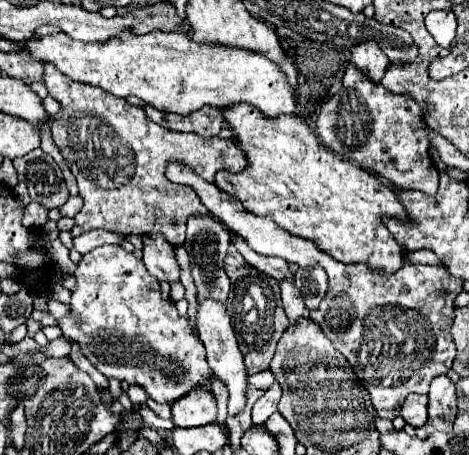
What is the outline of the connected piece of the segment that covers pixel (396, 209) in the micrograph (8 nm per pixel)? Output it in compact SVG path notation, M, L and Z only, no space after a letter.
M235 104L223 108L223 120L233 130L241 150L245 152L247 166L237 174L231 174L229 170L219 170L213 182L219 190L237 198L251 214L271 218L283 230L311 240L321 252L343 264L367 264L373 270L385 270L387 274L399 270L399 266L405 262L403 248L391 238L381 220L383 214L391 214L397 218L403 218L405 214L393 190L381 184L367 170L327 150L313 134L313 130L297 116L263 118L263 114L255 110L255 106Z

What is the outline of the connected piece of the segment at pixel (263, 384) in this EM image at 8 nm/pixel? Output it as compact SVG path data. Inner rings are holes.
M261 372L261 374L253 374L253 376L249 376L249 384L255 386L255 388L269 388L273 382L275 382L273 376L267 374L267 372Z

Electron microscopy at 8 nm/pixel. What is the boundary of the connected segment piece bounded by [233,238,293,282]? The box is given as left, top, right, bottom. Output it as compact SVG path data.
M233 238L233 246L243 254L243 258L255 266L259 272L275 278L275 280L291 280L291 270L287 268L287 262L283 262L283 258L263 258L259 254L255 254L245 242L239 242L239 238Z

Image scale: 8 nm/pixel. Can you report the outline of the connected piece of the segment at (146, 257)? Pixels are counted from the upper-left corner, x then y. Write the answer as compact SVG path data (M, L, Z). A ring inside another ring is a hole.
M145 234L143 238L143 264L149 274L159 282L179 280L179 264L173 254L173 246L163 238L163 234Z

